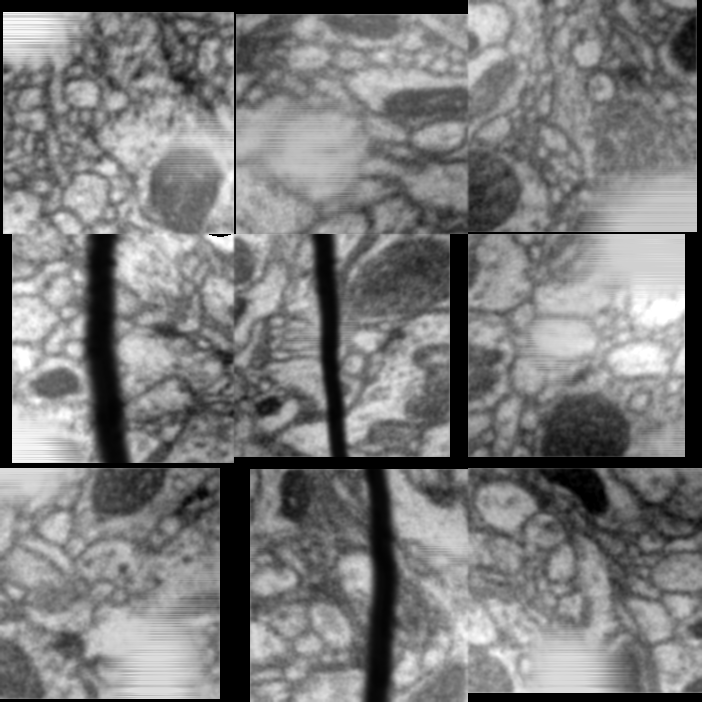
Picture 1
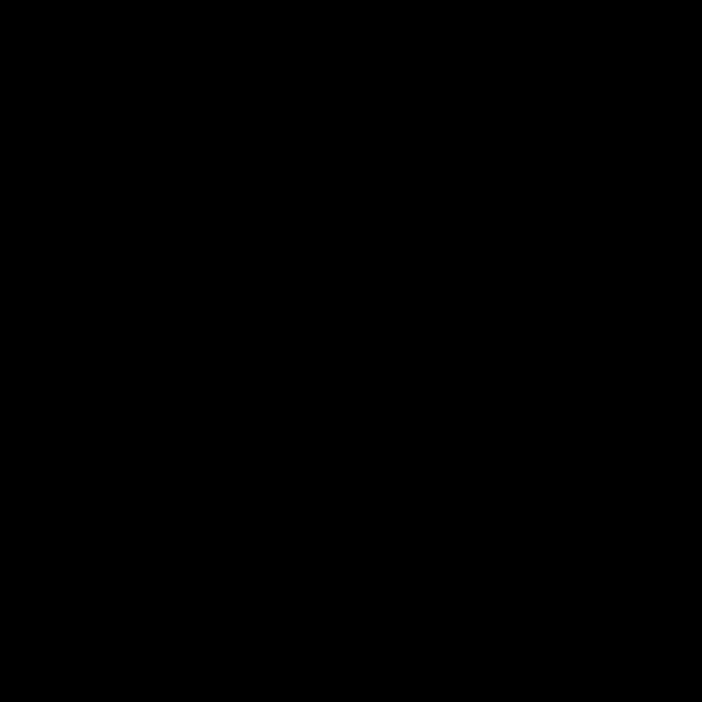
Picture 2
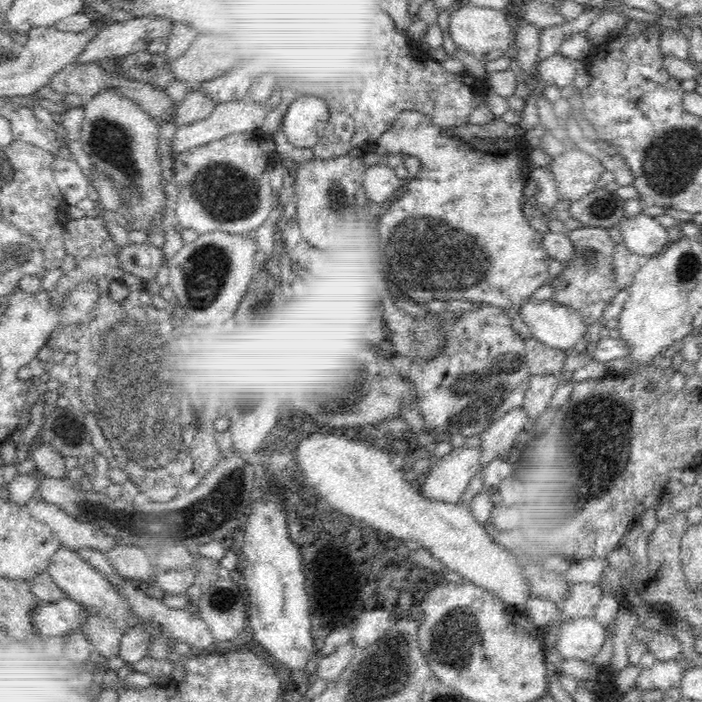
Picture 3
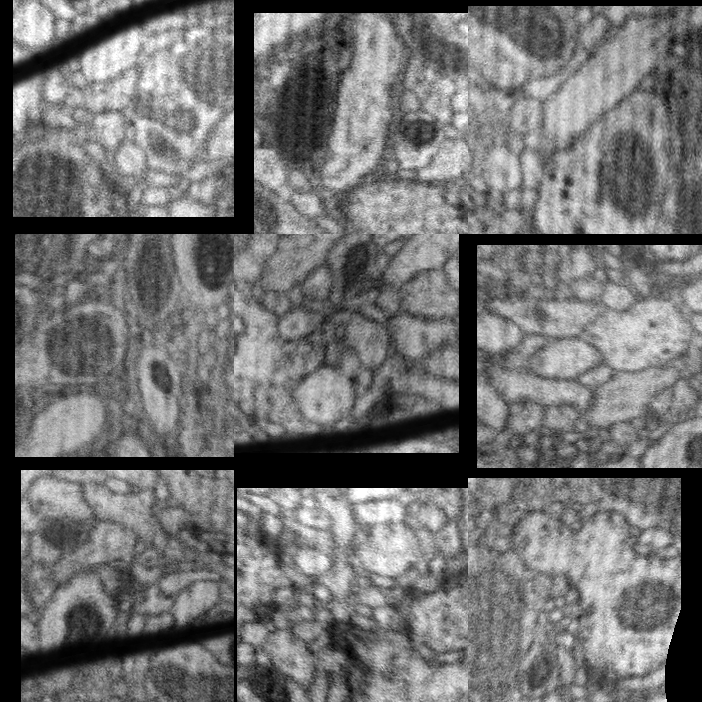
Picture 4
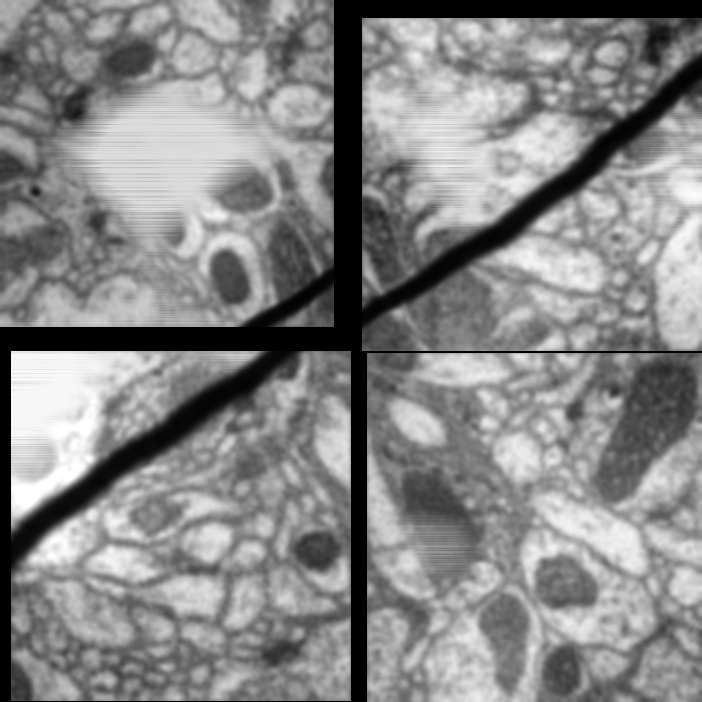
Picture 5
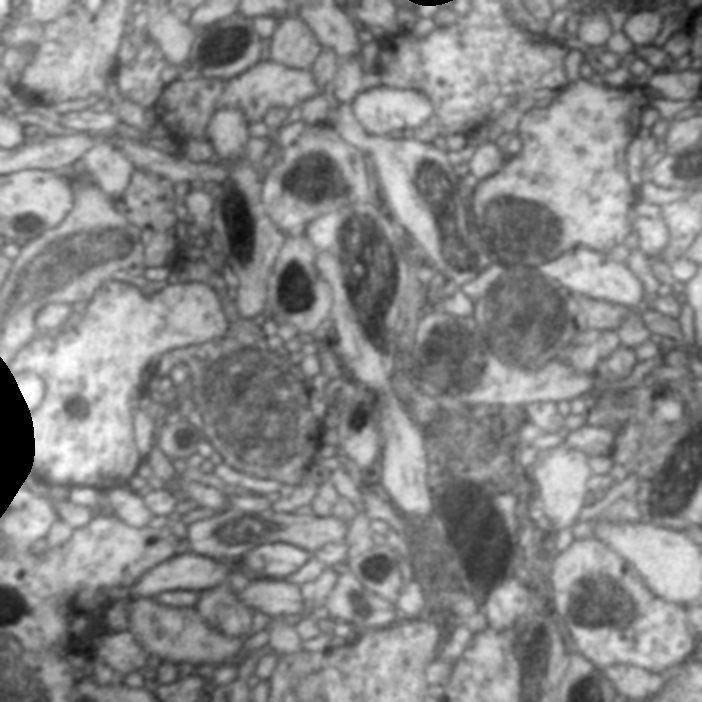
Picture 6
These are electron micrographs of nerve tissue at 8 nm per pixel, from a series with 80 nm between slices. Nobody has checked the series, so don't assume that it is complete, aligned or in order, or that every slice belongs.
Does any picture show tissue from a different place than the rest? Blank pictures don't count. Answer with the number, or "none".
none

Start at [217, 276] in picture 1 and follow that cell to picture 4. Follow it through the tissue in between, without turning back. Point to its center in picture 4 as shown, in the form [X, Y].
[391, 547]

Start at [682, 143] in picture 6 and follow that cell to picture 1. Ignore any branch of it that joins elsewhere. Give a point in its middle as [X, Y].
[89, 193]

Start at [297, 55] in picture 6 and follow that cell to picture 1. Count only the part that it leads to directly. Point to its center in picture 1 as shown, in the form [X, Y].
[26, 320]

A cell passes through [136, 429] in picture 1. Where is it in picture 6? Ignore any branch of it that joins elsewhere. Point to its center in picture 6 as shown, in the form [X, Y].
[487, 160]

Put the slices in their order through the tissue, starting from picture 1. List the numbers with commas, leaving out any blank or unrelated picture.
1, 3, 4, 5, 6

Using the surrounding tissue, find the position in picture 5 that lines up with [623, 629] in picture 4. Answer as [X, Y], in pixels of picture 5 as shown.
[50, 474]

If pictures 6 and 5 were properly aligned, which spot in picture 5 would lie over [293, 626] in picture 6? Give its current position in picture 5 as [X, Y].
[230, 634]

